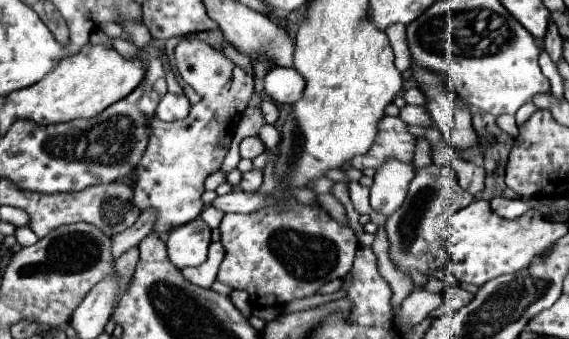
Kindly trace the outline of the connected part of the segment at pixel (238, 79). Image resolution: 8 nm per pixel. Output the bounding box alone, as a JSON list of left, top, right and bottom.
[133,37,253,235]

